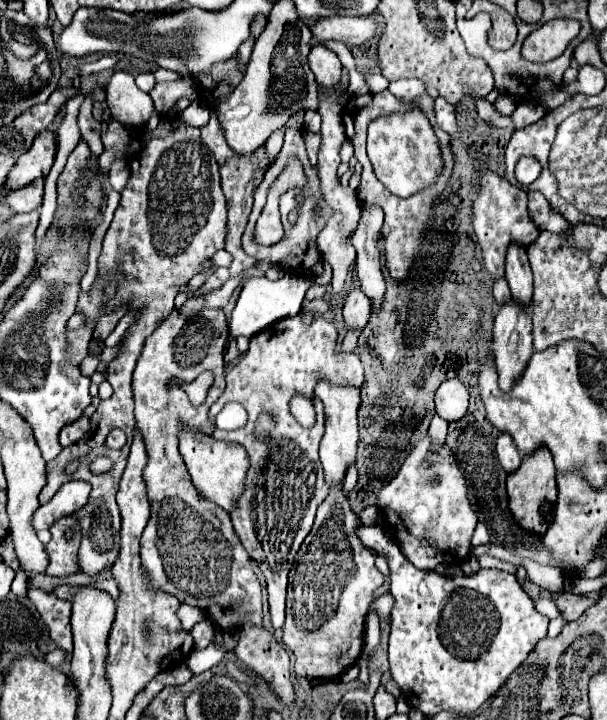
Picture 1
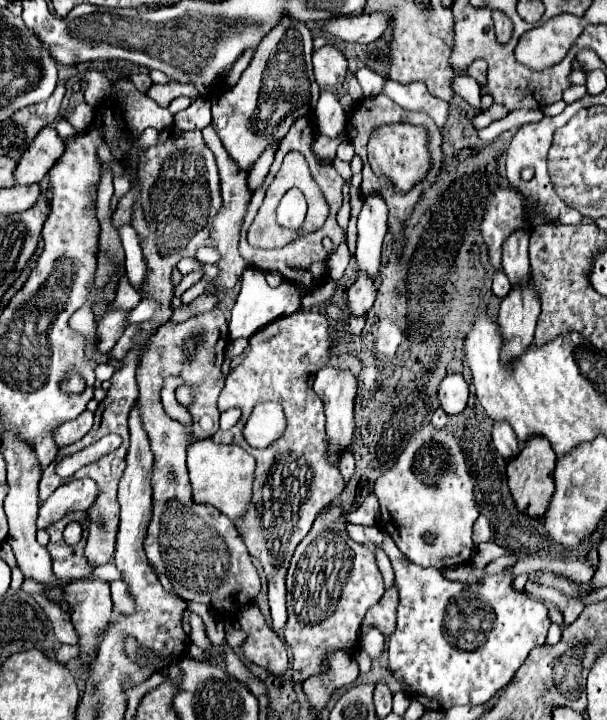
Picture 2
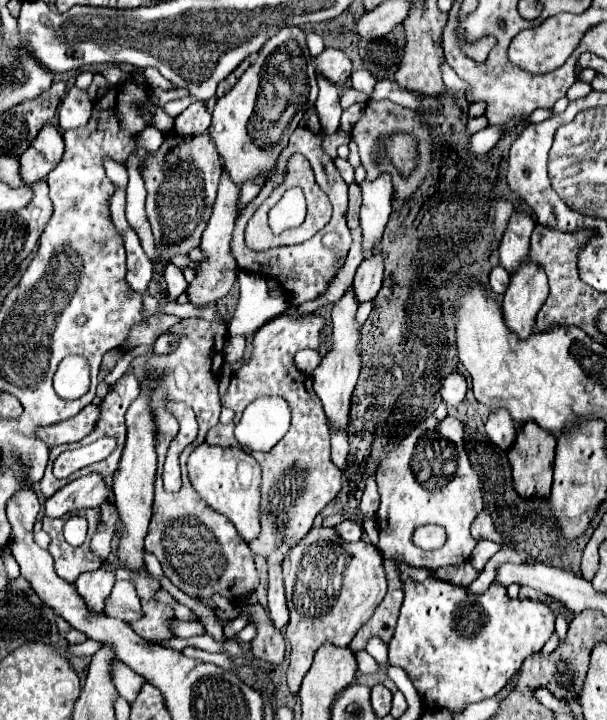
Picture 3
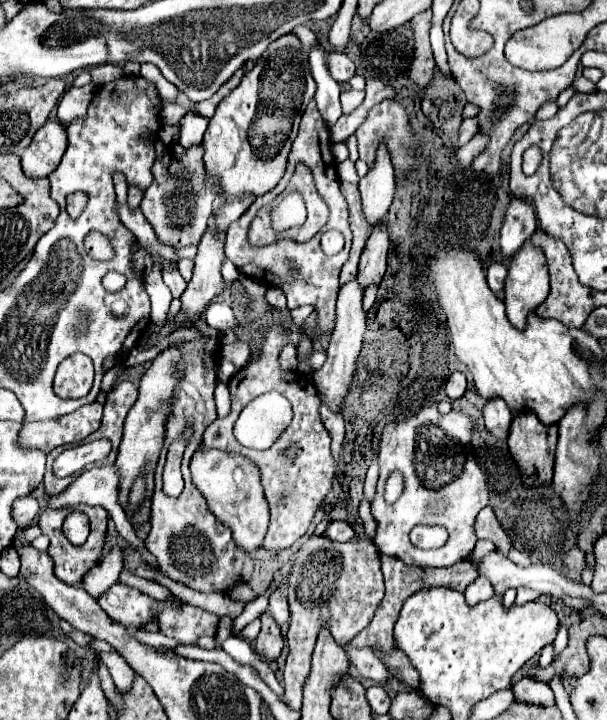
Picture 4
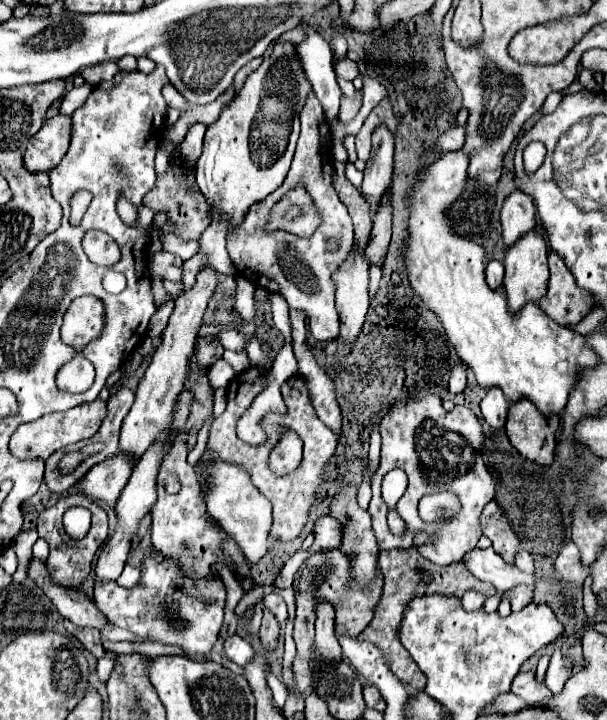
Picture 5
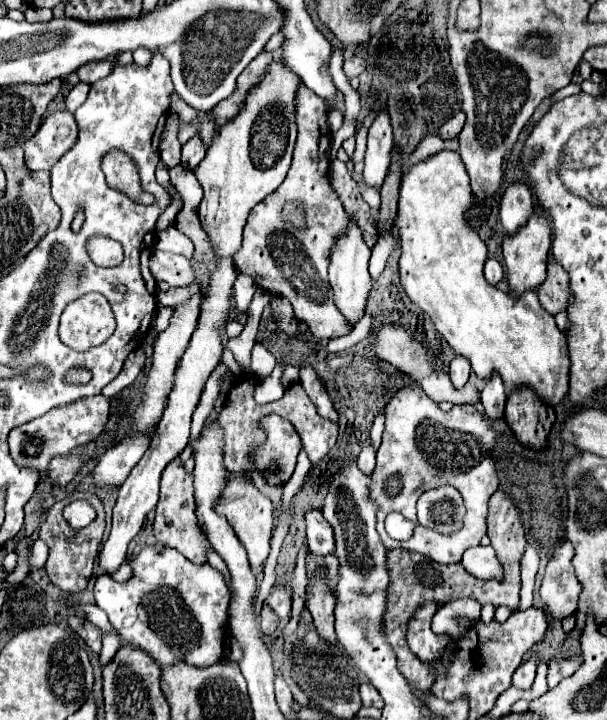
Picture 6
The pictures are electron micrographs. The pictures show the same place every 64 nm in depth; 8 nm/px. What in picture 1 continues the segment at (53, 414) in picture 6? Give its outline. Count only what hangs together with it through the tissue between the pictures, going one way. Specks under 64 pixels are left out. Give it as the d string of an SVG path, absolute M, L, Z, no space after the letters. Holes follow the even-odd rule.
M78 418L76 422L68 424L62 428L60 432L60 444L62 446L68 446L68 444L74 444L76 440L80 440L84 436L84 432L88 432L88 418Z

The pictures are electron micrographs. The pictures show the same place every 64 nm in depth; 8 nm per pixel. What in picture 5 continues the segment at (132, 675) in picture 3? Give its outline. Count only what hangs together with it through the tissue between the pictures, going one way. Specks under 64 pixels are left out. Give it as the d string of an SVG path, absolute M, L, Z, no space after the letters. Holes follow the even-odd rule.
M64 620L64 628L66 628L68 634L76 636L76 638L82 642L82 646L84 646L88 652L92 652L96 658L102 658L102 656L104 656L104 648L102 648L102 644L100 644L100 632L98 632L98 630L94 630L94 628L78 630L78 628L76 628L72 622L68 622L68 620Z

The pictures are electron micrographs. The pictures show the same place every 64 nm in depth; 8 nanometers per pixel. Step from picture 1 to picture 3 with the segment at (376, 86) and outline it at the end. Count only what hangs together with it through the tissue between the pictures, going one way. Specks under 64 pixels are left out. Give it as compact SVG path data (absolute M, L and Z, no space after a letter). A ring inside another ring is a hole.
M358 70L351 75L352 87L367 95L370 95L373 91L377 81L378 79L375 79L375 77L367 70Z

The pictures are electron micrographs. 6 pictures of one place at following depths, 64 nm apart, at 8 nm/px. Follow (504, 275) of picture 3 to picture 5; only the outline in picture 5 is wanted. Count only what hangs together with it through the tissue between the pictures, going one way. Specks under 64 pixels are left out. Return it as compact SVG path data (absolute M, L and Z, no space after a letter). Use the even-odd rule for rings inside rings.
M498 260L488 262L488 266L486 266L486 282L488 282L488 286L492 290L496 290L498 286L502 286L502 280L504 280L504 266L502 266L502 262L498 262Z

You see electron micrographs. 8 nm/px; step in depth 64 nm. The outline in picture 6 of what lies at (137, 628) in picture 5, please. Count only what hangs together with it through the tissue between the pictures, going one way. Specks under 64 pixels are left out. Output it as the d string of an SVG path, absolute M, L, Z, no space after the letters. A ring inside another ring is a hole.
M146 546L132 562L130 562L134 576L128 582L118 583L107 574L98 576L94 584L94 598L96 606L102 608L110 622L118 628L120 640L128 644L136 644L142 650L146 650L152 658L156 658L160 664L172 664L176 660L184 660L188 664L196 666L210 666L218 662L224 656L224 648L228 642L226 626L228 626L228 600L230 592L228 586L218 570L214 570L210 564L192 564L186 560L180 552L172 548L160 548L158 546Z

